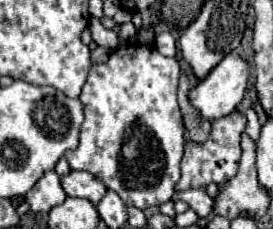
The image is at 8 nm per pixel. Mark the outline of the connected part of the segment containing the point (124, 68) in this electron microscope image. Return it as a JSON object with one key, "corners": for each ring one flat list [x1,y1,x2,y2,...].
{"corners":[[126,44,116,48,114,52,110,52,108,62,102,64,92,64,88,78,82,86,82,94,80,94,80,102,84,106,84,122,80,126,80,144,76,150,68,150,64,156,70,164,72,170,86,170,92,172,94,176,102,178,102,182,106,184,108,190,114,190,128,206,146,210,150,206,160,206,168,200,172,200,172,194,176,192,176,182,180,178,180,160,182,160,182,152,184,152,184,122,180,116,180,108,176,102,176,90,178,90,178,78,180,78,180,64,176,58,168,58,162,56,154,46,142,46,142,44]]}

